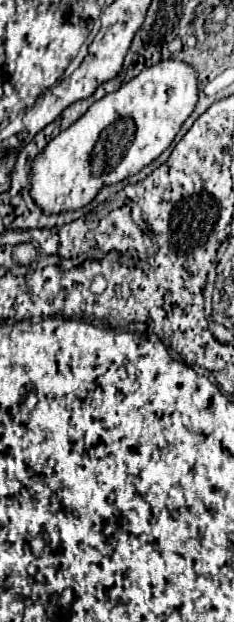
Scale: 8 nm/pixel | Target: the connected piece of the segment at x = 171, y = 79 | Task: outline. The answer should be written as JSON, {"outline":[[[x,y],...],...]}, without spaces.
{"outline":[[[168,59],[146,67],[118,91],[96,101],[74,125],[54,137],[34,157],[30,165],[30,197],[44,215],[86,207],[104,185],[136,175],[168,149],[182,123],[194,111],[196,101],[198,81],[190,65]]]}

